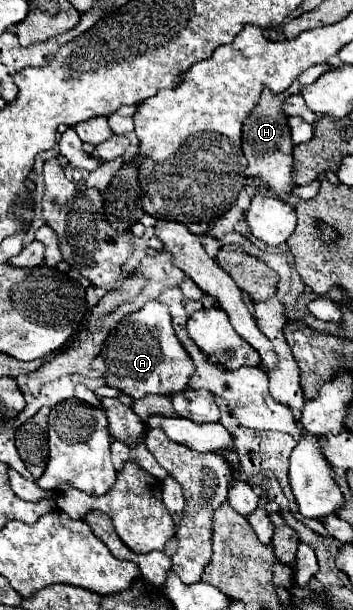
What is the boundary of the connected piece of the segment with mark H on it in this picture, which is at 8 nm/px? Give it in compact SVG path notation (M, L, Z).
M329 63L323 65L315 65L311 69L307 69L289 89L285 89L283 93L275 95L271 93L267 87L261 91L261 99L259 103L253 107L253 111L249 113L249 117L245 117L243 123L243 155L247 157L249 165L245 169L247 177L261 177L265 181L267 187L271 187L275 191L275 195L279 197L287 197L291 195L291 189L295 187L291 183L291 175L293 175L293 141L291 141L291 133L289 133L289 125L287 125L287 115L283 113L283 103L289 95L299 93L307 83L313 83L321 73L325 73L327 69L331 69Z

